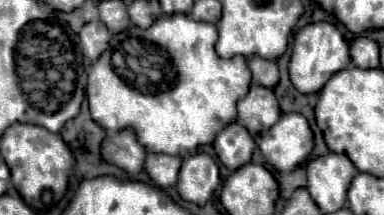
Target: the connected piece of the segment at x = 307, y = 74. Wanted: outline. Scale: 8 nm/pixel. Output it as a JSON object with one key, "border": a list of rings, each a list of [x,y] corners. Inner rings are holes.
{"border":[[[326,21],[320,23],[310,23],[302,27],[294,35],[294,45],[292,45],[292,55],[290,55],[290,81],[300,93],[318,93],[322,85],[338,71],[346,69],[350,65],[350,55],[348,55],[348,43],[344,41],[342,33]]]}

